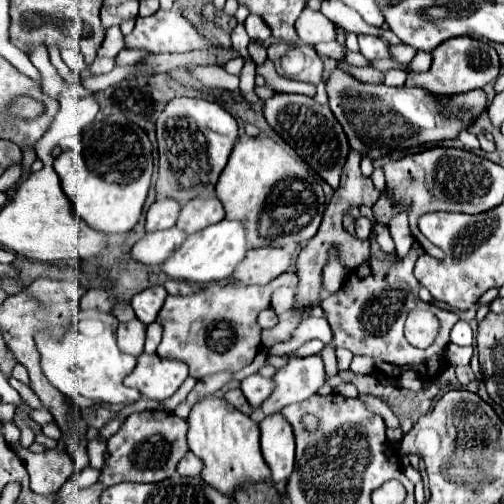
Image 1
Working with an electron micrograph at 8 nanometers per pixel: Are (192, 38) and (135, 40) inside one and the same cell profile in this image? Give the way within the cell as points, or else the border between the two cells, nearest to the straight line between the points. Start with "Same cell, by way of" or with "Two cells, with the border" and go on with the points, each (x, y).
Same cell, by way of (153, 41)

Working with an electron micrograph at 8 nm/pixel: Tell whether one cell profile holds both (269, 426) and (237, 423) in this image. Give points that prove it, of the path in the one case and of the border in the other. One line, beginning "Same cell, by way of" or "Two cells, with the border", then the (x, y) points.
Two cells, with the border (259, 423), (259, 440), (261, 445), (261, 454), (263, 455), (264, 461), (266, 462), (266, 465), (268, 465), (270, 472), (268, 481)

